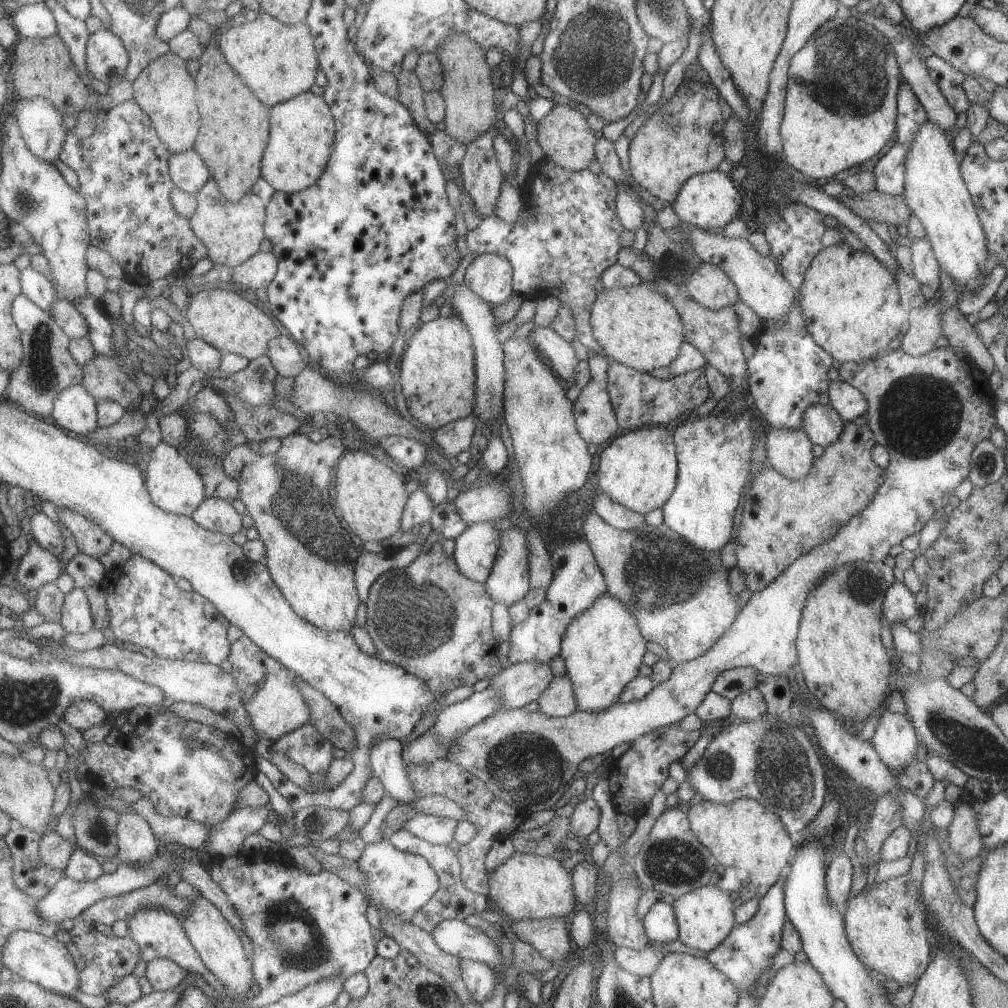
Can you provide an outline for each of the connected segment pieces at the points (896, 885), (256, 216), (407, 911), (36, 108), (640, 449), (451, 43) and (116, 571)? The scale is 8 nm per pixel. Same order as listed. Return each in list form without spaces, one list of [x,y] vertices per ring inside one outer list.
[[[915,849],[906,874],[870,884],[843,904],[845,935],[859,962],[892,990],[915,984],[930,959],[931,941],[920,898],[923,856]]]
[[[211,178],[209,182],[201,189],[201,192],[197,194],[198,209],[195,212],[195,216],[192,218],[192,227],[195,234],[203,240],[203,244],[206,244],[209,258],[215,265],[229,265],[230,267],[238,267],[240,264],[249,260],[254,254],[261,251],[262,242],[266,239],[265,223],[267,220],[267,208],[266,202],[261,200],[257,194],[253,191],[249,192],[243,197],[241,202],[231,202],[227,200],[227,197],[221,192],[217,180]]]
[[[389,837],[377,842],[369,843],[359,858],[359,868],[367,874],[371,908],[378,913],[387,908],[389,912],[397,914],[401,920],[412,922],[415,914],[427,905],[427,902],[439,891],[440,879],[435,868],[420,855],[413,855],[395,848]]]
[[[15,97],[18,105],[15,108],[15,114],[18,118],[23,138],[26,140],[27,146],[35,156],[47,162],[53,162],[60,159],[67,138],[67,128],[65,128],[65,118],[63,114],[55,108],[55,104],[51,104],[47,98],[33,98],[33,100],[21,100]]]
[[[646,426],[613,438],[611,443],[603,448],[599,462],[597,462],[596,488],[611,502],[617,502],[637,514],[644,515],[652,510],[660,509],[667,502],[675,488],[677,476],[677,461],[671,426]]]
[[[467,33],[451,35],[438,52],[445,72],[445,84],[441,90],[446,100],[445,132],[466,145],[491,131],[497,121],[495,110],[497,88],[494,83],[493,67],[489,66],[485,54],[486,48]]]
[[[134,554],[123,564],[107,572],[103,580],[111,614],[110,631],[114,641],[129,642],[140,648],[148,647],[159,657],[223,664],[231,656],[229,626],[232,624],[205,596],[194,590],[185,592],[177,586],[177,579],[157,563]]]

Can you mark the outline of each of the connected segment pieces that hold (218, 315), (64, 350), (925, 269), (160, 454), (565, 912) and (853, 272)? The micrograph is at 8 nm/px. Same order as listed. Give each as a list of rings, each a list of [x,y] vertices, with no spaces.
[[[204,287],[201,292],[190,296],[187,302],[189,307],[184,315],[195,334],[224,353],[237,353],[252,361],[268,355],[270,342],[281,336],[275,316],[267,316],[252,297],[243,298],[237,291]]]
[[[23,294],[15,299],[12,308],[14,319],[22,332],[24,359],[21,366],[11,372],[12,377],[7,390],[9,399],[13,404],[22,406],[26,411],[38,417],[52,417],[58,396],[73,385],[84,384],[84,366],[75,360],[71,352],[72,338],[57,324],[50,312]]]
[[[926,238],[910,239],[912,273],[919,283],[927,285],[935,297],[939,292],[939,264],[935,261],[930,244]]]
[[[161,442],[150,450],[143,468],[151,498],[155,505],[166,512],[192,517],[195,510],[208,498],[201,473],[191,466],[184,452],[172,444]]]
[[[515,853],[490,876],[490,888],[495,903],[512,920],[547,920],[561,918],[570,921],[577,910],[573,872],[563,866],[563,855],[544,857]]]
[[[842,240],[815,253],[800,284],[799,305],[808,335],[818,347],[840,363],[859,363],[881,354],[889,341],[900,333],[902,322],[907,320],[908,316],[900,305],[894,276],[869,250],[855,250]]]

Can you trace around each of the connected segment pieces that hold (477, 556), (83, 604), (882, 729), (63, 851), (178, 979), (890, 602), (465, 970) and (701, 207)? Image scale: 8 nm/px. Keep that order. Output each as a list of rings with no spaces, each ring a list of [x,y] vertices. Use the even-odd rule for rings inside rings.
[[[495,522],[475,523],[456,538],[453,555],[459,570],[469,580],[485,584],[494,571],[499,546],[501,531]]]
[[[75,588],[66,596],[62,624],[67,633],[85,634],[96,628],[94,612],[83,588]]]
[[[884,710],[870,742],[879,760],[893,773],[898,773],[921,754],[917,733],[902,714]]]
[[[51,831],[44,835],[40,843],[41,860],[47,868],[65,871],[70,864],[72,855],[77,850],[77,844],[65,840],[59,832]]]
[[[161,958],[148,964],[145,977],[154,991],[170,992],[185,980],[187,973],[177,962]]]
[[[897,577],[892,584],[885,589],[882,600],[882,616],[887,622],[905,622],[907,618],[919,612],[915,602],[914,594],[911,593],[901,579]]]
[[[461,959],[460,964],[463,979],[475,1001],[483,1004],[489,1000],[497,984],[497,974],[493,972],[493,968],[489,964],[469,959]]]
[[[717,169],[690,176],[676,192],[675,200],[670,206],[681,223],[703,230],[723,228],[732,218],[739,214],[741,194],[735,188],[730,174]]]

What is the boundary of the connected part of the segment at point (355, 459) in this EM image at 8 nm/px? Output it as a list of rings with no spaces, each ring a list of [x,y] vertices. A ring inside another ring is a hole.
[[[358,449],[348,452],[339,460],[335,471],[334,487],[337,489],[336,506],[341,517],[363,543],[379,542],[394,536],[402,528],[402,521],[410,494],[405,488],[404,476],[399,476],[393,468]]]

